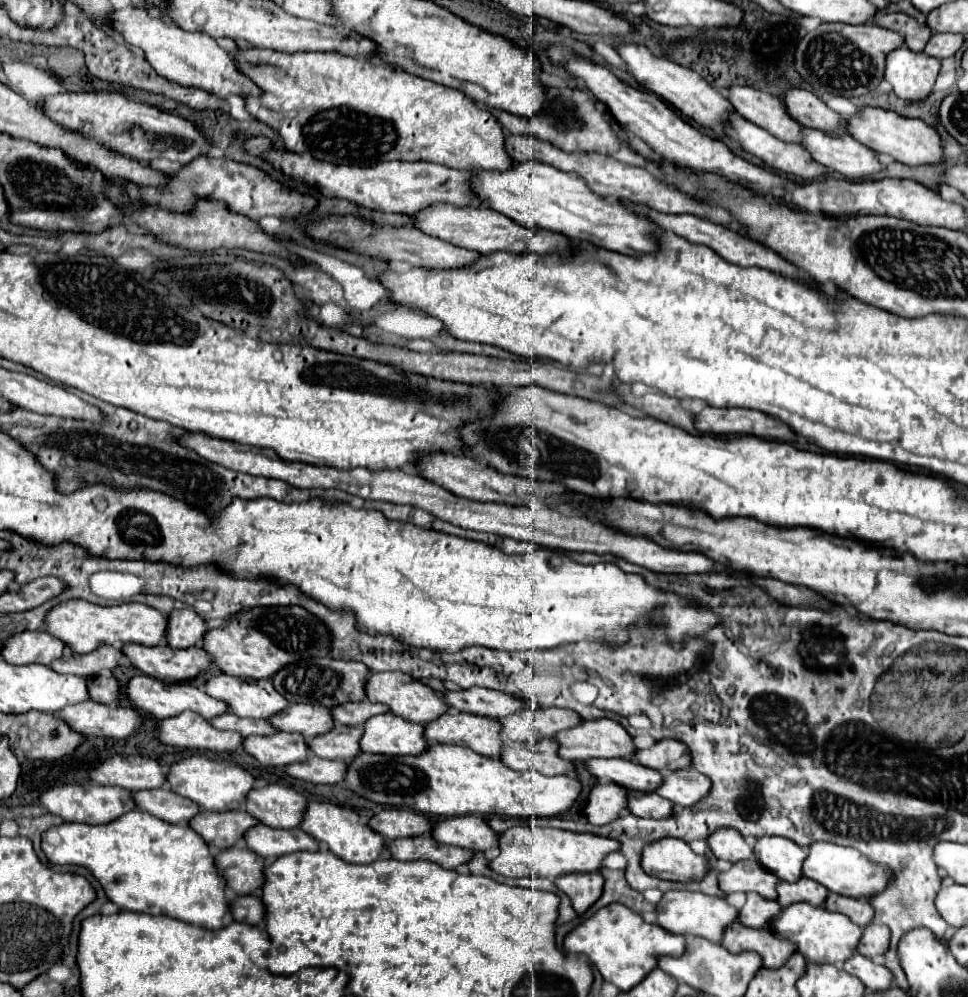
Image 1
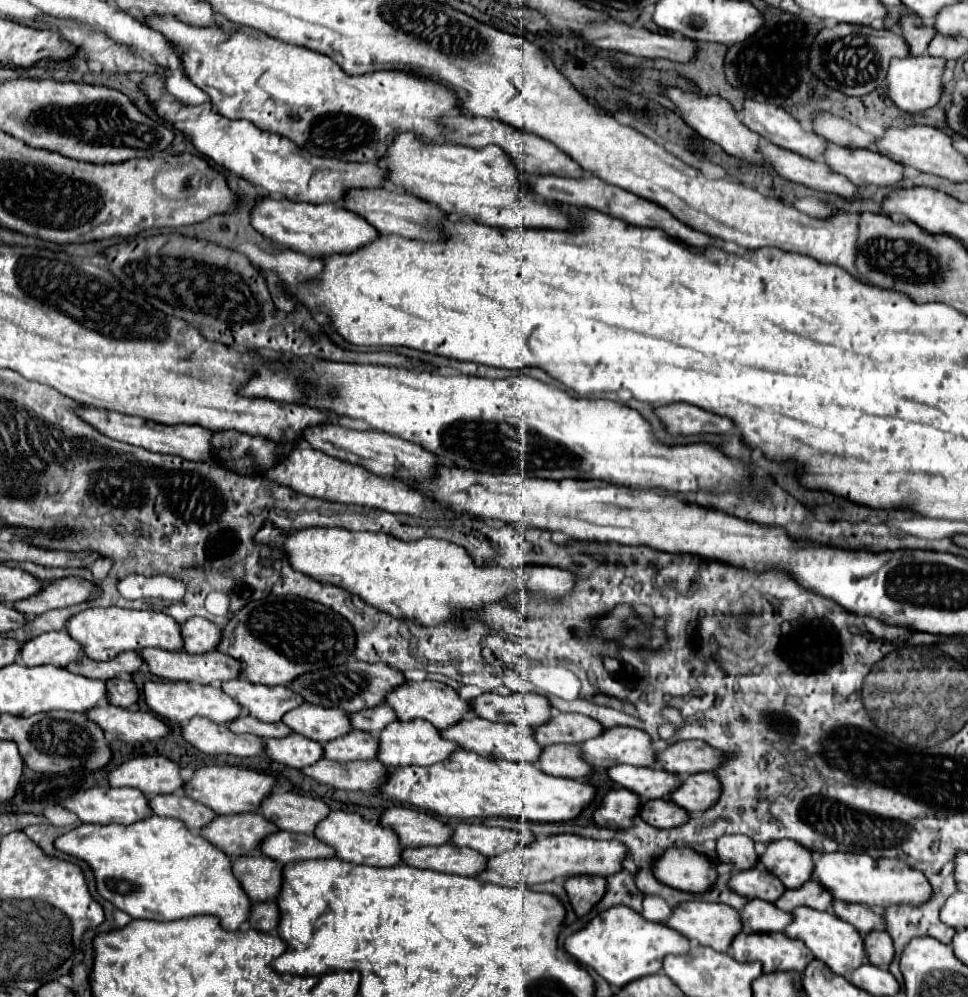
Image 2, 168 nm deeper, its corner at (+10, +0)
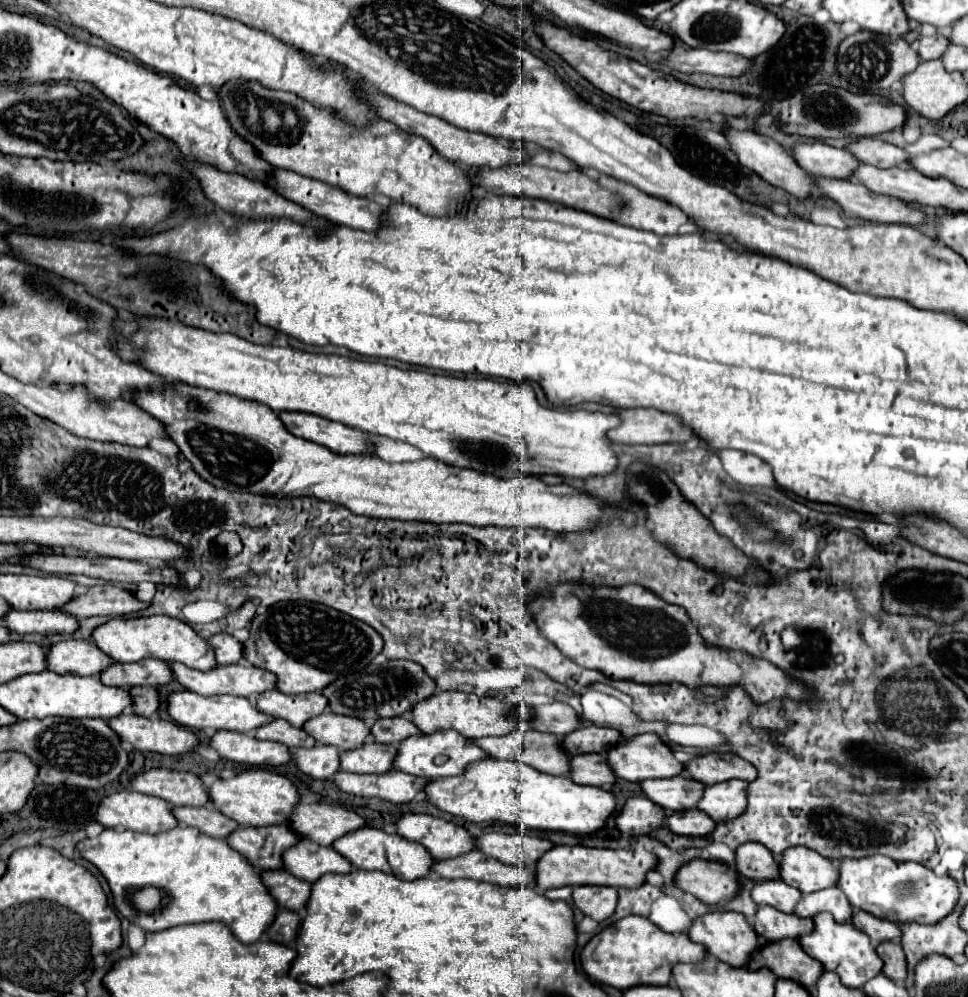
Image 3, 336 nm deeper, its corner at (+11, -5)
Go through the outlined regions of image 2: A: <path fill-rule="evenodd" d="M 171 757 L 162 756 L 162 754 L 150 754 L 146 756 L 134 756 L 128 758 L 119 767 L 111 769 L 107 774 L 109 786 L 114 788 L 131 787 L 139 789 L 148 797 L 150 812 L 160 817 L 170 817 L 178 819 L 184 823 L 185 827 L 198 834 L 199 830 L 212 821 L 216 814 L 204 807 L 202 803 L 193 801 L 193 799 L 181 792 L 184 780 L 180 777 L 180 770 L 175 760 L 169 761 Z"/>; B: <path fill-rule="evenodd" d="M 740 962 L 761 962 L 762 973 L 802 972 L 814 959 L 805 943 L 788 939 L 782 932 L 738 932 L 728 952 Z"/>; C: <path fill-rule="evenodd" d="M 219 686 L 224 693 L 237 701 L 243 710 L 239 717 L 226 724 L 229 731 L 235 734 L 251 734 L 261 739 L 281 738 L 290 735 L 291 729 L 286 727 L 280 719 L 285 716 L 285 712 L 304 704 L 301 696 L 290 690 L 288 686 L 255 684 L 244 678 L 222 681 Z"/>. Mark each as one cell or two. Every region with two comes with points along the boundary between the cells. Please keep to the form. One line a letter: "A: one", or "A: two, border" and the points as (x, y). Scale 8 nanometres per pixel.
A: two, border (180, 791), (176, 789), (172, 792), (155, 794), (148, 798)
B: one
C: two, border (243, 711), (265, 722), (279, 721)

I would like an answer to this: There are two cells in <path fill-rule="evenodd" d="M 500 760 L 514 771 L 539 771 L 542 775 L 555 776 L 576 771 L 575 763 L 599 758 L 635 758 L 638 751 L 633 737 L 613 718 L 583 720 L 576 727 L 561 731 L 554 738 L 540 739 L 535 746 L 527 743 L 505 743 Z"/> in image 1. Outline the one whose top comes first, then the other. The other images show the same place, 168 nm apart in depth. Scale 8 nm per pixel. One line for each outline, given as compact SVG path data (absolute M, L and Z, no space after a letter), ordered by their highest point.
M613 718L583 720L581 724L576 724L576 727L559 732L554 739L559 743L559 757L574 763L582 763L591 758L635 758L638 751L633 743L633 737Z
M554 738L540 739L535 746L527 743L505 743L500 760L514 771L539 771L555 776L576 771L574 762L559 757L559 743Z

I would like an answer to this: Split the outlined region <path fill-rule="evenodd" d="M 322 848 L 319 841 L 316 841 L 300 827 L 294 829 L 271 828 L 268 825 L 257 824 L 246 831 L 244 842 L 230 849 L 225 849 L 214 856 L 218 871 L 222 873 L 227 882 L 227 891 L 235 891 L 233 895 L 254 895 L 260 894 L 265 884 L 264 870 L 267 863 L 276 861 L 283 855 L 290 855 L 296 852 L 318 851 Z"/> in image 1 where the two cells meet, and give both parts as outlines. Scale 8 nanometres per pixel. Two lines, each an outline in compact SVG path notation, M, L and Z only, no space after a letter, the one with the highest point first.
M257 824L246 831L243 845L257 853L267 863L276 861L283 855L296 852L318 851L322 848L300 827L294 829L271 828Z
M240 843L214 856L218 871L227 882L227 891L233 895L260 894L265 884L266 860Z

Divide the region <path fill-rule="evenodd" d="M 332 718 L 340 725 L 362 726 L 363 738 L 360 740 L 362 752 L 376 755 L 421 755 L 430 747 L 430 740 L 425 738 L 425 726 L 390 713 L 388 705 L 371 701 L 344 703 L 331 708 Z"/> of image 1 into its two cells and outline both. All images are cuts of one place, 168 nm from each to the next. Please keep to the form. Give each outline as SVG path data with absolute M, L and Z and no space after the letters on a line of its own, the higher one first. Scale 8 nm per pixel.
M368 700L344 703L331 710L332 718L336 723L350 727L363 726L371 717L390 712L388 705Z
M387 712L371 717L363 727L363 738L360 740L362 752L376 755L421 755L430 747L430 740L425 738L425 726Z

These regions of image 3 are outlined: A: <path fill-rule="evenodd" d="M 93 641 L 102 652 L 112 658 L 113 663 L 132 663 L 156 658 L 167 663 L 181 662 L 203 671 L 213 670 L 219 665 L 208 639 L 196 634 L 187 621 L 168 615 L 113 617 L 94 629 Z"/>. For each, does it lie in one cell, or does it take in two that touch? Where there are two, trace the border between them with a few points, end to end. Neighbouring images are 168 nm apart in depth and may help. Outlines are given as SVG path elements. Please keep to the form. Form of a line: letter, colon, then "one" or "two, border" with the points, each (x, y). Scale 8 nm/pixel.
A: one

